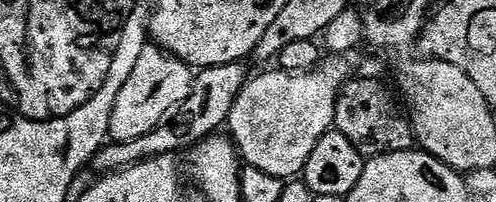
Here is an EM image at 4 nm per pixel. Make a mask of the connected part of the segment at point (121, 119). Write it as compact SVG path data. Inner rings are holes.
M148 43L141 51L141 59L137 59L137 67L133 67L129 79L125 79L117 95L111 112L110 136L116 141L128 141L149 135L149 131L153 131L153 127L165 119L165 111L169 111L169 107L177 107L177 103L189 95L192 80L192 66L172 57L158 45Z

